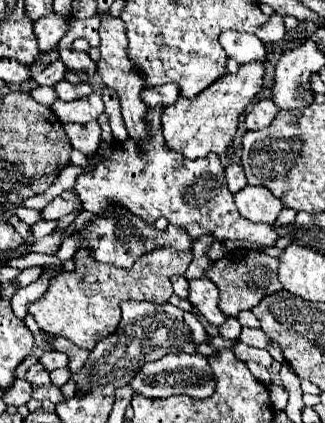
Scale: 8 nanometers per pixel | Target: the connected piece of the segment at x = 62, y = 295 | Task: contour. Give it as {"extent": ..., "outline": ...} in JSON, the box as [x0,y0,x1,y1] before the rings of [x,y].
{"extent":[27,248,193,350],"outline":[[[79,248],[73,256],[75,270],[73,272],[59,272],[51,278],[47,292],[27,304],[29,314],[35,318],[39,328],[51,336],[63,336],[71,340],[79,348],[93,350],[95,344],[107,338],[121,320],[121,302],[123,300],[145,300],[153,304],[165,304],[173,294],[171,276],[185,274],[187,266],[193,260],[193,252],[175,252],[173,248],[155,248],[145,252],[133,268],[123,270],[93,258],[93,252],[87,248]]]}

